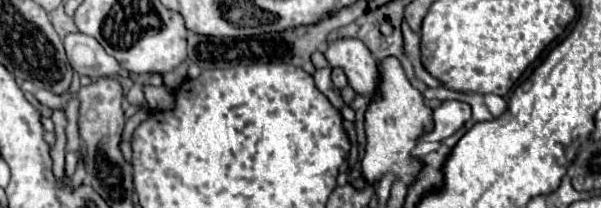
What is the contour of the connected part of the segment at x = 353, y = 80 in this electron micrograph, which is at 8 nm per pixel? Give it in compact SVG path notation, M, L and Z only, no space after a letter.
M342 37L324 49L324 57L330 63L330 67L340 67L346 77L350 87L360 93L360 95L372 95L376 81L380 79L378 71L378 61L368 55L368 49L360 39L352 37Z

